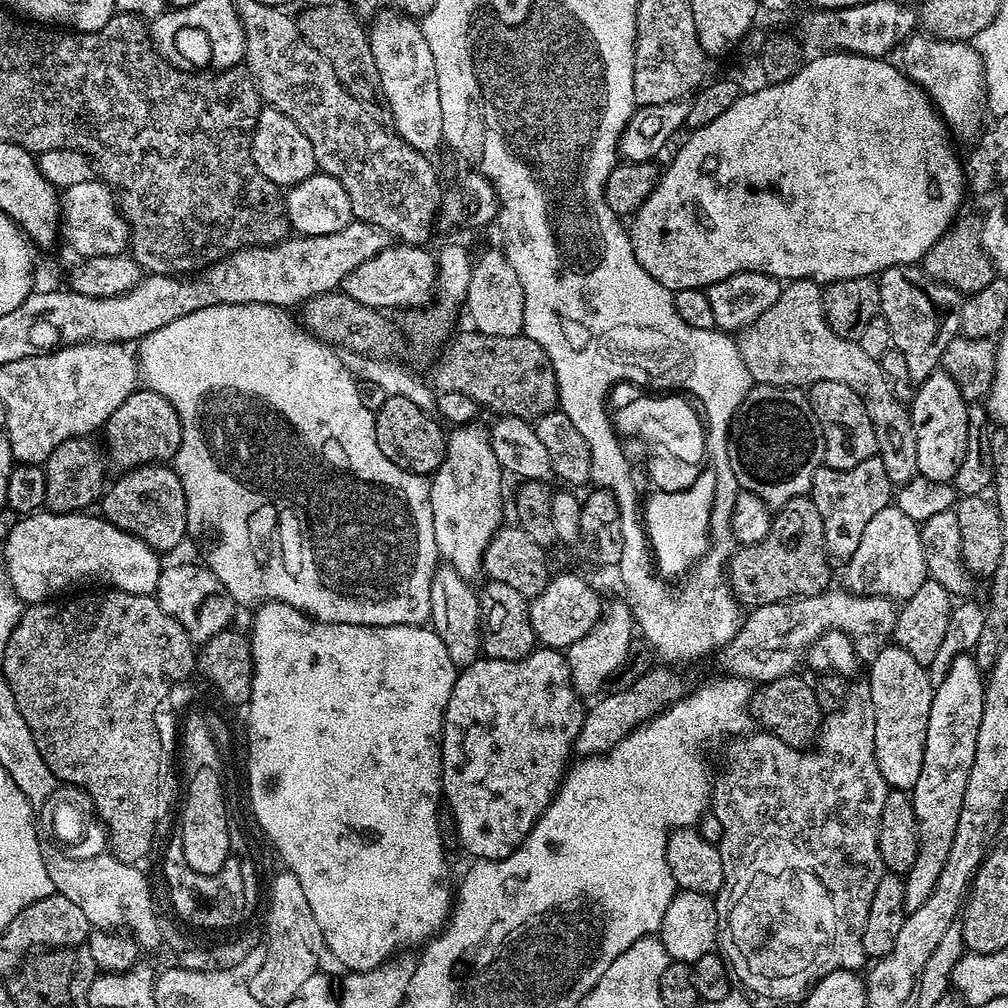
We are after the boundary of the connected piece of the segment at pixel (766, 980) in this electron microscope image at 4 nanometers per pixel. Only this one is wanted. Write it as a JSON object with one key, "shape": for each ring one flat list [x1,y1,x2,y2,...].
{"shape":[[864,678,857,679,855,683,849,687,841,708,823,717,819,735,811,750,791,748,767,730,741,735,733,739,736,741,725,750,724,769,717,776,715,773,710,784,710,812,716,815,716,820,720,823,718,847,724,875,720,891,714,896,718,951,724,957,731,975,739,983,741,980,749,988,749,993,757,992,758,995,769,996,772,1000,788,1000,796,995,799,997,816,981,834,970,841,968,847,972,855,972,863,969,866,964,862,950,862,934,870,910,870,898,874,896,874,889,886,871,878,850,878,822,882,816,882,805,886,802,886,794,890,789,882,778,878,762,874,758,874,706,870,686]]}

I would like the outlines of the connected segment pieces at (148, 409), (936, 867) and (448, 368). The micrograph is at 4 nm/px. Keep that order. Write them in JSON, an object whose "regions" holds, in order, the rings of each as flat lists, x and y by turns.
{"regions":[[[147,386,131,392,110,414,104,423,102,435,108,439,106,444,106,460,121,473,131,472,134,468,144,468,148,464,164,464,175,457,180,443,184,440,184,427,180,421,178,410,162,394,150,391]],[[971,655,954,658,949,673,932,694,930,706,930,722,926,726,926,750,922,758,922,774,918,774,918,782,910,793,914,818,918,828,918,858,914,858,914,866,903,873,904,911,918,910,922,902,934,890,934,882,938,882,938,874,942,866,946,866,946,858,950,854,950,845,954,843,954,830,958,826,958,810,962,810,962,798,966,794,966,782,970,778,970,770,974,766,974,750,978,742,978,726,982,722,982,706,984,705,984,686,986,680,980,667]],[[477,330,454,336,439,349,440,357,430,377,437,393,461,392,474,398,481,409,493,408,497,417,513,416,529,422,557,411,560,391,552,360,538,342,523,334,488,335]]]}

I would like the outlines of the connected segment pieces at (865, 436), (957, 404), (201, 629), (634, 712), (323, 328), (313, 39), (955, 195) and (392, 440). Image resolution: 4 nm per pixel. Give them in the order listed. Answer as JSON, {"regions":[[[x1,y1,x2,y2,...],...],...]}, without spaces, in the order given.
{"regions":[[[818,382,807,389,806,395,812,408,812,419,816,421,824,441,823,463,827,467,846,470,877,455,874,426,866,414,862,398,858,398,850,386,842,386,842,382]],[[942,370,926,378,915,391,916,397,910,403,910,415,918,450,917,473,934,482,955,481,958,466,962,466,962,458,966,458,969,401,962,398,954,386,954,380]],[[172,564,161,571,155,598,186,630,186,634,193,642,203,642,214,638,220,632,227,632,233,627,232,619,236,616,237,601,224,583,212,573,211,568,200,564]],[[659,668,638,678,638,682,634,682,634,686,625,692,612,692,607,694,608,696,601,695,595,701,597,704,585,711,584,721,574,745,575,751,581,752,579,754,581,757,599,756,609,752,615,744,626,739,635,728,639,728,647,720,651,720,653,716,664,711,669,704,685,695,686,688,680,685,679,678,674,673]],[[343,290,323,292,321,296,315,296,305,300,302,305,302,323,313,336,317,336,326,344,331,344,340,350,357,352,360,355,392,358,395,352,406,340,401,329,396,328,387,320,385,313,378,308,362,306,362,302,354,302]],[[335,2,332,5,305,7,302,12,301,16,295,17,301,40,305,40,311,48,318,50,318,54,322,54,322,58,326,58,340,85,359,104,371,106,376,99,379,101,382,93,378,62,374,62,374,54,368,45,365,23,357,16,351,3]],[[832,50,827,54,829,56,820,56,817,60,809,59,800,72,786,82,768,84,757,92,745,91,738,102,726,110,726,114,695,129,691,133,692,137,677,150,668,169,665,167,661,171,654,190,634,213,632,228,630,224,630,239,634,254,646,274,662,282,662,286,666,286,669,292,675,294,678,290,707,289,708,285,722,282,722,278,730,278,730,274,739,272,764,272,781,282,831,282,855,276,875,277,895,264,915,265,923,261,930,246,934,246,934,242,938,242,938,238,942,238,945,230,957,219,961,211,960,203,966,195,965,165,951,148,953,137,936,111,935,104,929,100,928,93,912,83,897,65,895,68,887,64,887,59,858,56,843,50]],[[388,396,382,410,374,413,376,417,376,437,378,446,390,462,402,466,408,472,416,472,427,477,435,472,444,460,446,432,435,415,424,412,406,397]]]}

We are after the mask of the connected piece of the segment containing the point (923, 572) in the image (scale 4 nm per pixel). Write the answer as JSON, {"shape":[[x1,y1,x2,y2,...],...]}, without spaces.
{"shape":[[894,506,878,510,878,514,870,518,866,530,862,530,858,550,854,550,854,558,850,558,843,572,847,591,856,596,883,596,893,602,908,600,918,586,929,579,926,558,922,554,920,524,906,518,906,514]]}

